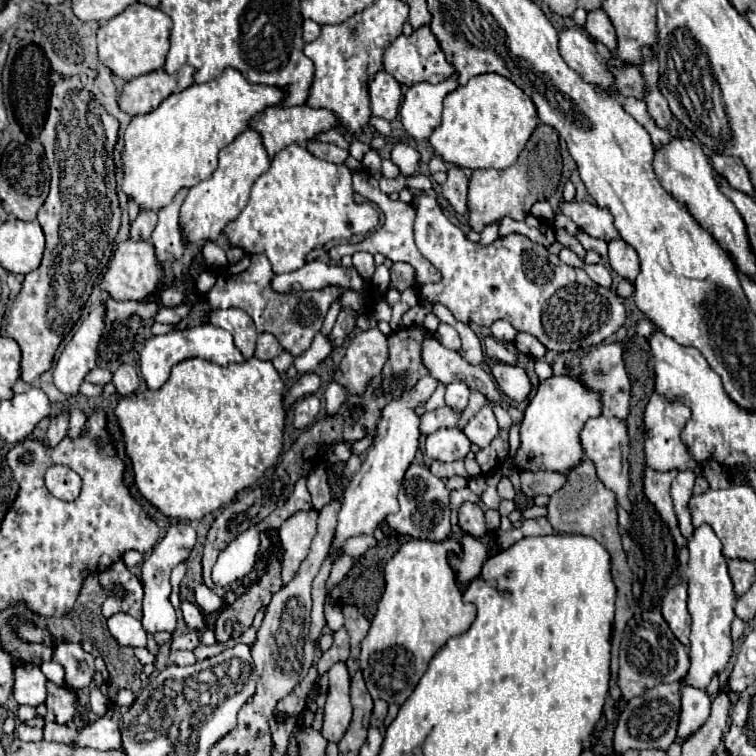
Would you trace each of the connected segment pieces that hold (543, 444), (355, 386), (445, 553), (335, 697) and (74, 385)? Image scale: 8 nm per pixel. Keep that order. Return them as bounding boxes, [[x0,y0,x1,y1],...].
[[513,376,601,472],[335,328,387,392],[359,538,475,704],[321,662,351,742],[53,304,103,396]]

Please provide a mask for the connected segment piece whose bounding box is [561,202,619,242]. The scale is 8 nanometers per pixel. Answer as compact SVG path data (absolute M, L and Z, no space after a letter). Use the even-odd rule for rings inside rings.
M563 202L561 210L583 232L587 232L593 238L601 238L607 242L613 238L619 238L619 232L613 226L613 216L605 208L599 208L589 202Z

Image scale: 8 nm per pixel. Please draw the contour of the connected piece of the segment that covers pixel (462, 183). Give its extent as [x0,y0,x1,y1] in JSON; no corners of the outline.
[441,166,469,214]

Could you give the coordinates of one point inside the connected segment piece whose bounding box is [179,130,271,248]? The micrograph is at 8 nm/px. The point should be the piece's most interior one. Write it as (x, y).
(209, 205)

